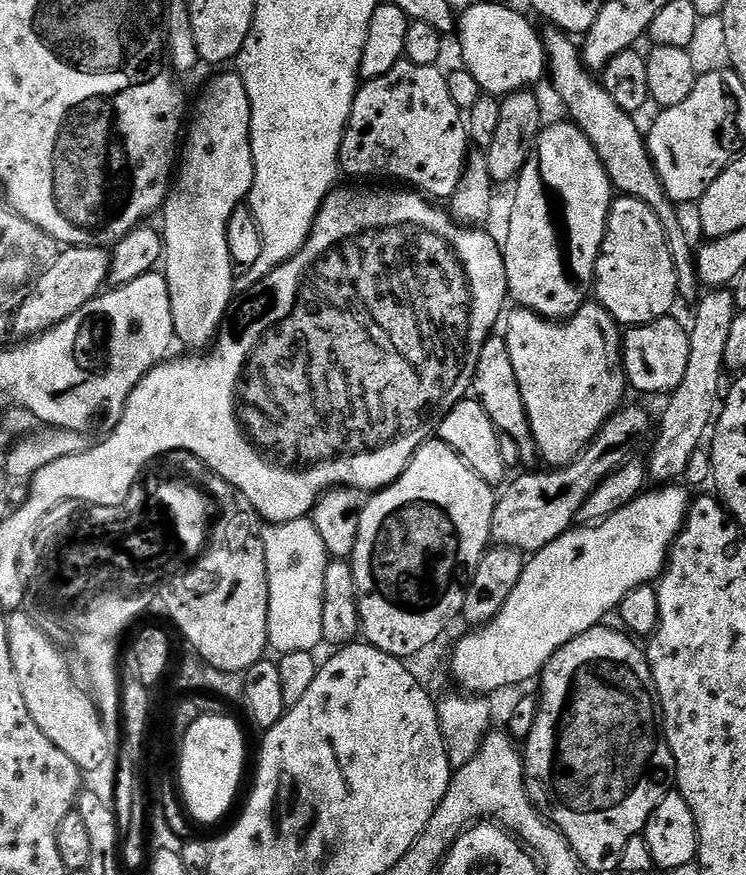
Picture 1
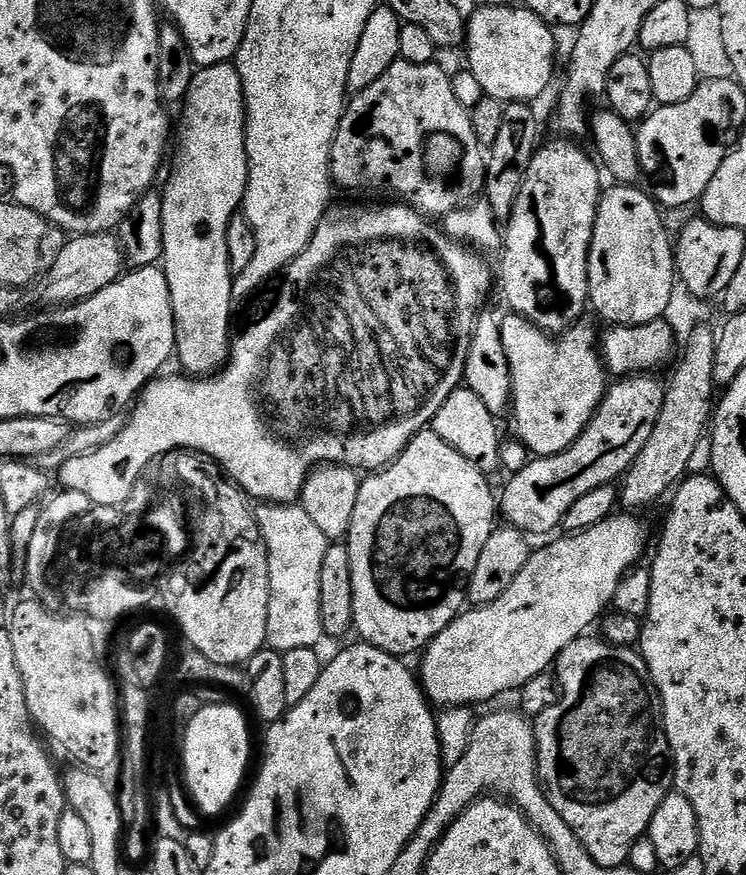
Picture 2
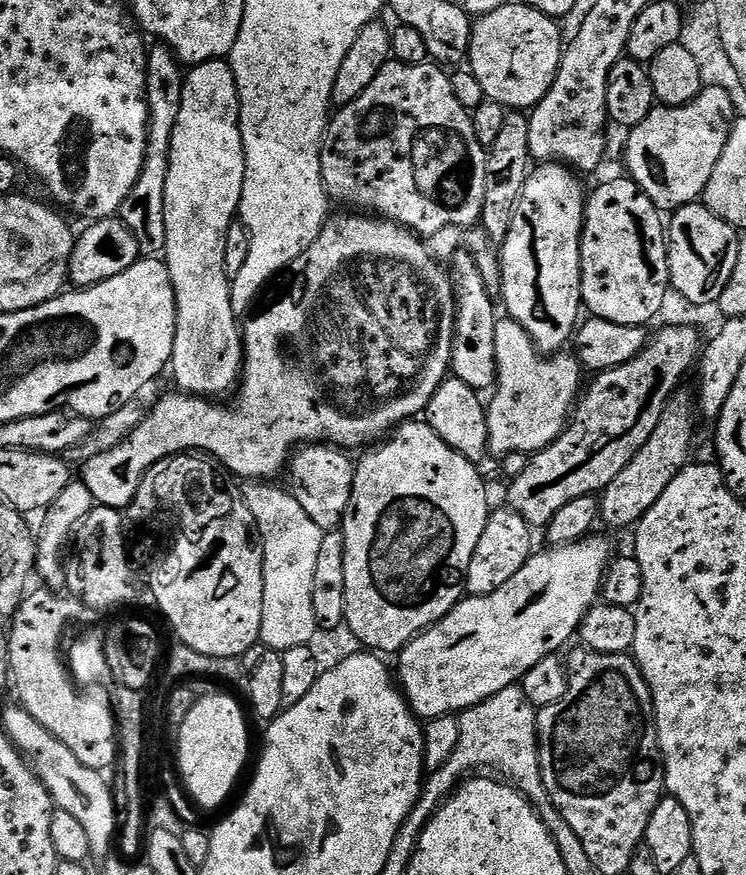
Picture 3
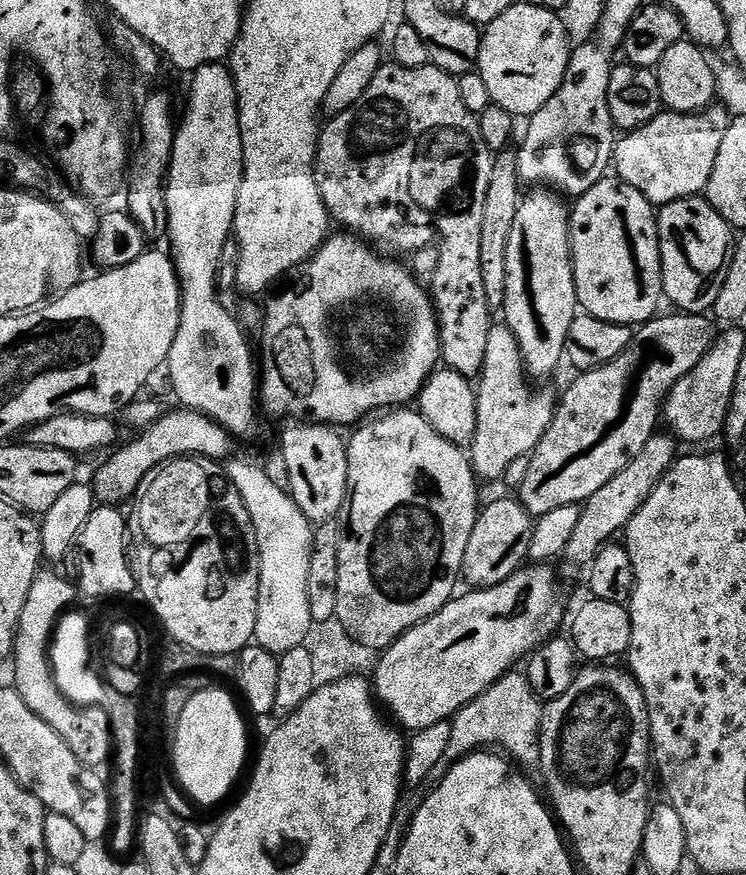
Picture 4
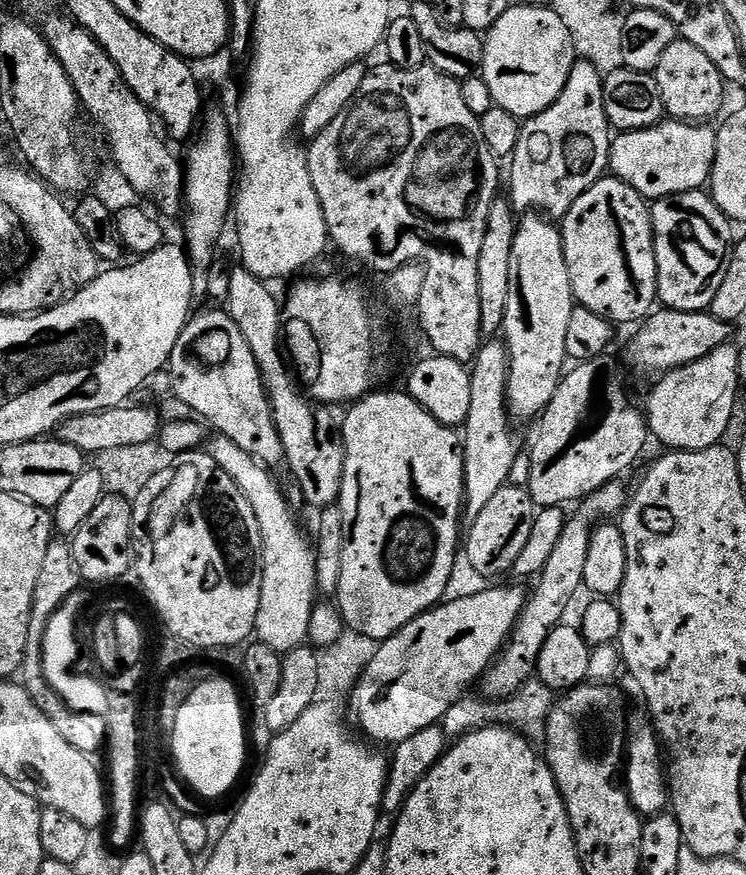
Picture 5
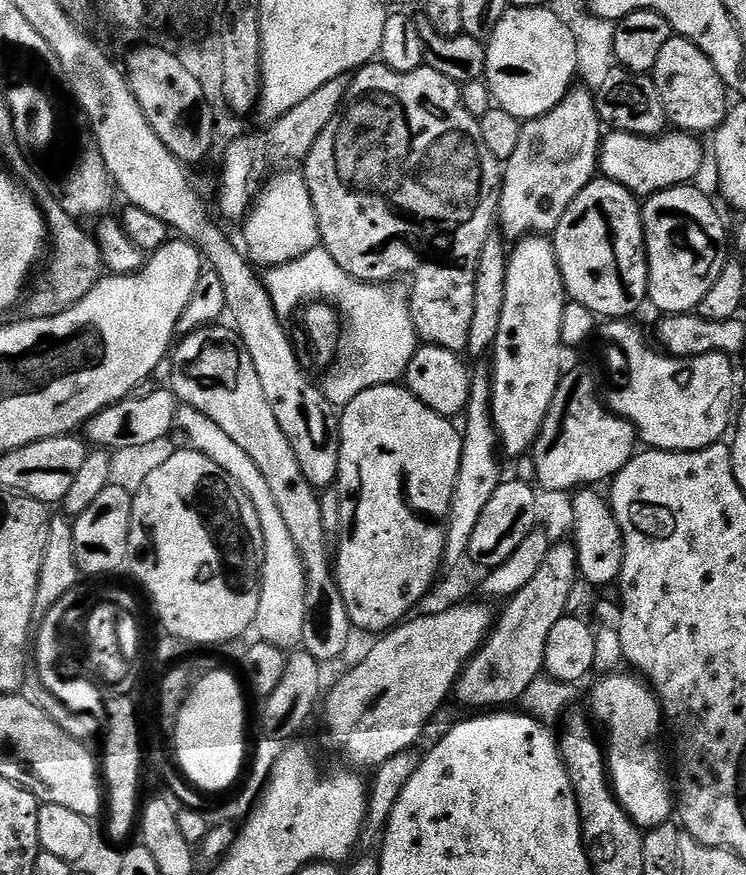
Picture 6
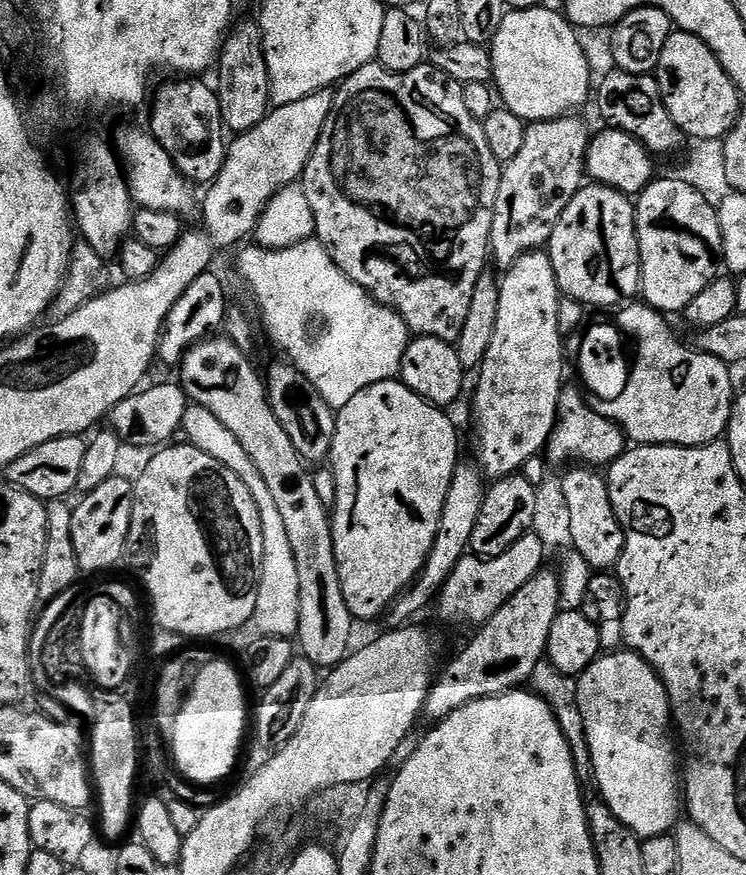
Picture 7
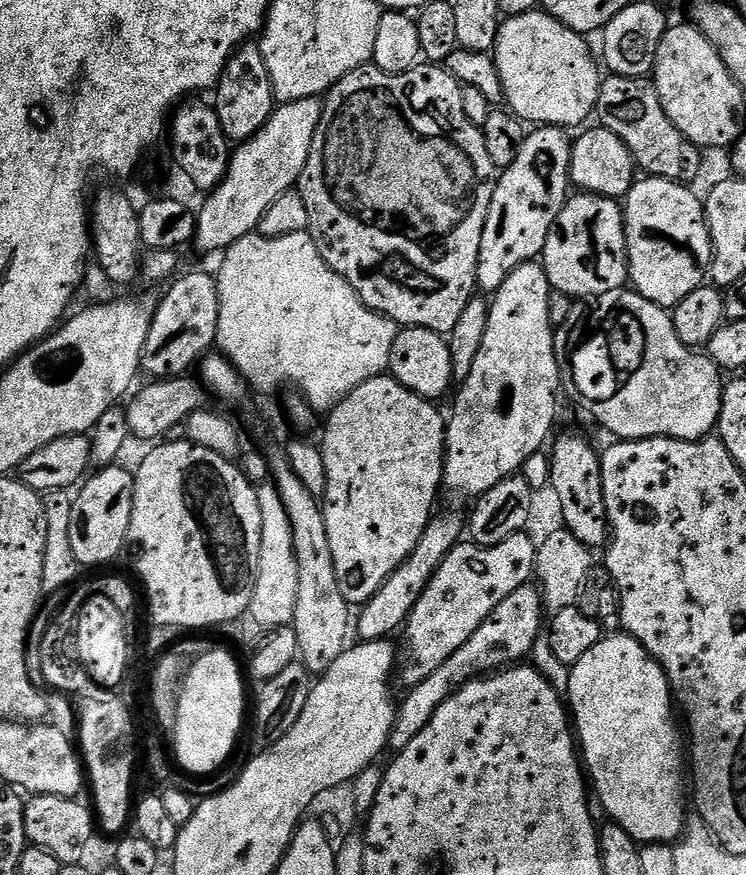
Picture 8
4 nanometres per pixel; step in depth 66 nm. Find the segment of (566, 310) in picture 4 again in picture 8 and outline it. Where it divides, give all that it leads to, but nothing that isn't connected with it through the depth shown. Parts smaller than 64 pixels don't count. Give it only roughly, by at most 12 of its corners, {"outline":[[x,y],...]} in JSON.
{"outline":[[543,263],[491,297],[446,420],[443,487],[485,496],[553,435]]}

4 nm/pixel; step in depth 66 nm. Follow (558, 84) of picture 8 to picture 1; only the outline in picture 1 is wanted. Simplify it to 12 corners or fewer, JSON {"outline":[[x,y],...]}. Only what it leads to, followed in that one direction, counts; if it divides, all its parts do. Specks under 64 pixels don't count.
{"outline":[[504,4],[458,16],[463,67],[503,98],[546,76],[541,33]]}

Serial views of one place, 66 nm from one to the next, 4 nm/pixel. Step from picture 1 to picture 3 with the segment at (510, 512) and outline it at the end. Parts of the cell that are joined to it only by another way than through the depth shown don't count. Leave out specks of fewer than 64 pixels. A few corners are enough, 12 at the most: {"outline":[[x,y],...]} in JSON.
{"outline":[[657,327],[591,377],[571,423],[507,485],[533,529],[646,446],[702,332]]}

